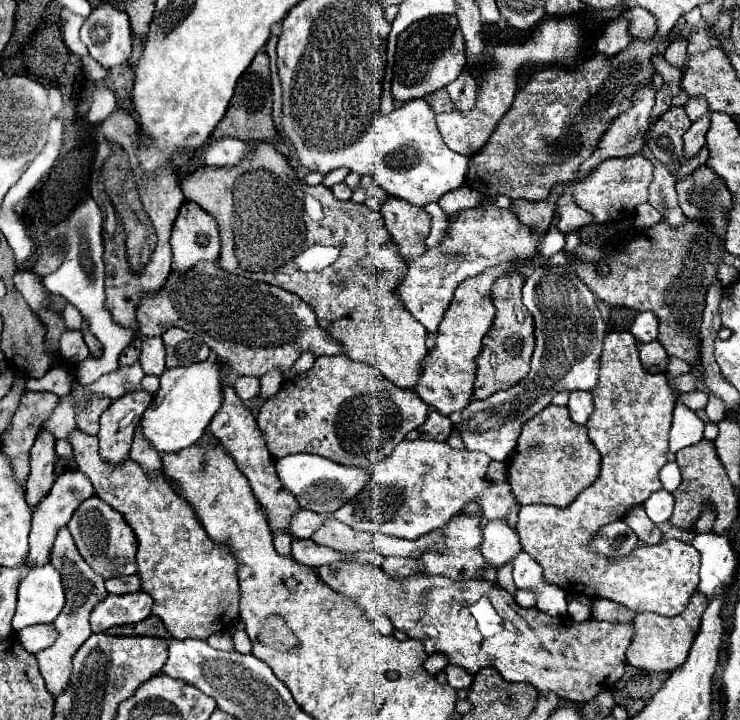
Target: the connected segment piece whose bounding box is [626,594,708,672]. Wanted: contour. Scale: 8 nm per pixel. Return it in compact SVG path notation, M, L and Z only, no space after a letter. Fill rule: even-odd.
M694 594L690 598L690 604L686 606L686 610L678 616L666 618L666 616L658 616L658 614L638 614L632 622L634 626L634 638L626 650L626 660L628 664L642 668L642 670L652 670L652 672L666 672L666 670L674 670L678 668L686 658L688 658L688 650L694 642L694 636L698 634L700 628L700 618L702 612L706 610L708 602L706 596L698 596Z

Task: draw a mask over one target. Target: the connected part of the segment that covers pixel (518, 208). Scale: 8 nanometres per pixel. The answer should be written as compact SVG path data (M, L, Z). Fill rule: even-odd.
M560 184L560 186L554 188L554 192L552 192L546 200L542 200L542 202L514 200L510 210L518 216L518 220L520 220L522 224L530 226L532 232L540 238L540 236L548 230L548 226L550 226L550 222L552 222L552 218L554 218L556 198L562 196L562 192L564 192L566 188L568 188L568 184Z

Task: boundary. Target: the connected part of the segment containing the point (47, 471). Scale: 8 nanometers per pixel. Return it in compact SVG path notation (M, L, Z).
M40 432L32 452L30 452L30 476L26 484L26 502L30 506L36 506L46 492L50 492L54 484L54 464L56 464L56 452L54 452L56 438L50 432Z

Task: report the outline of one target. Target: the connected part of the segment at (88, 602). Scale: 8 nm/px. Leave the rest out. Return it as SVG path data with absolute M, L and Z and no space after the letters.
M60 528L54 540L54 546L50 550L50 564L60 572L62 576L62 584L64 584L64 592L66 592L66 606L62 608L62 612L56 616L56 620L52 622L52 626L56 628L58 636L56 642L50 648L44 648L40 652L36 652L36 660L40 666L40 674L46 680L46 686L50 690L50 694L58 696L60 692L64 692L70 674L72 674L72 656L76 654L76 650L86 642L86 638L92 634L90 630L90 612L92 608L104 600L108 596L106 588L104 588L104 580L102 576L98 576L96 572L92 572L92 568L84 562L84 558L80 556L80 552L76 550L76 544L68 532L68 528Z

